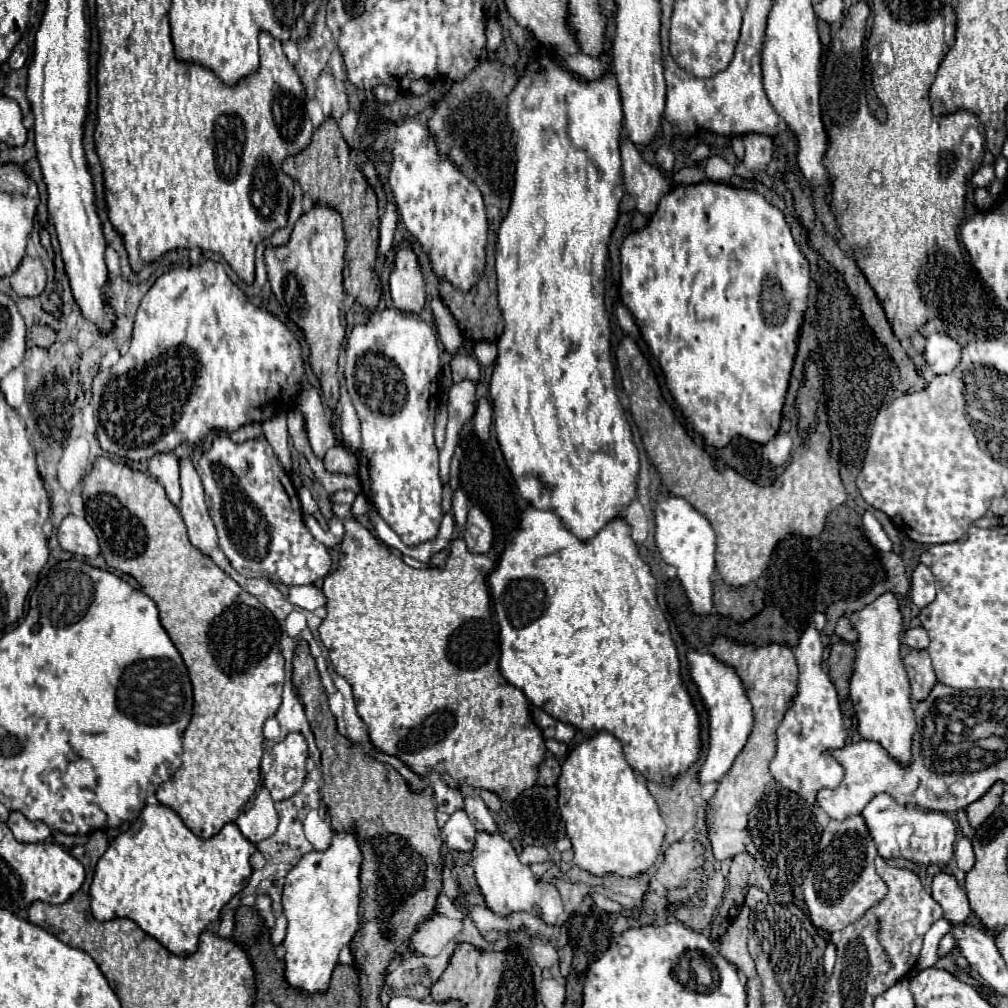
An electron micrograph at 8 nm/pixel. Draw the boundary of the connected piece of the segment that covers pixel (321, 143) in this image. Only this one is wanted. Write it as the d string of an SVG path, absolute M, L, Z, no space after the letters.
M328 117L314 133L312 141L302 153L286 157L282 163L284 173L288 173L294 181L302 185L302 191L312 197L314 203L324 203L334 207L344 219L344 235L346 235L346 265L344 265L344 289L364 307L374 309L378 305L382 285L376 273L378 259L378 205L376 193L368 185L366 177L358 169L358 165L350 159L350 147L346 145L338 123Z

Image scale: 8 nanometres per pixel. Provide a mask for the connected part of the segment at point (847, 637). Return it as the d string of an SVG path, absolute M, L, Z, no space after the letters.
M840 617L836 623L836 635L848 643L856 643L858 641L858 631L852 627L852 623L846 617Z

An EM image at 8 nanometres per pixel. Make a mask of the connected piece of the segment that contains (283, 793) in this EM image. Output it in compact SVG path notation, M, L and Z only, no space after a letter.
M290 733L272 747L272 765L264 785L274 801L290 799L304 785L308 747L302 733Z

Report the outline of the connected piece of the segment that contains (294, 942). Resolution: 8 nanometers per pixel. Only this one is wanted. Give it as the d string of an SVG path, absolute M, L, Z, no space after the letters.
M336 831L328 849L306 853L286 875L282 905L284 915L288 917L288 933L282 945L286 949L286 981L292 987L308 993L328 989L330 975L338 965L340 949L352 941L358 929L360 917L356 917L356 907L360 895L360 863L362 853L354 833Z

